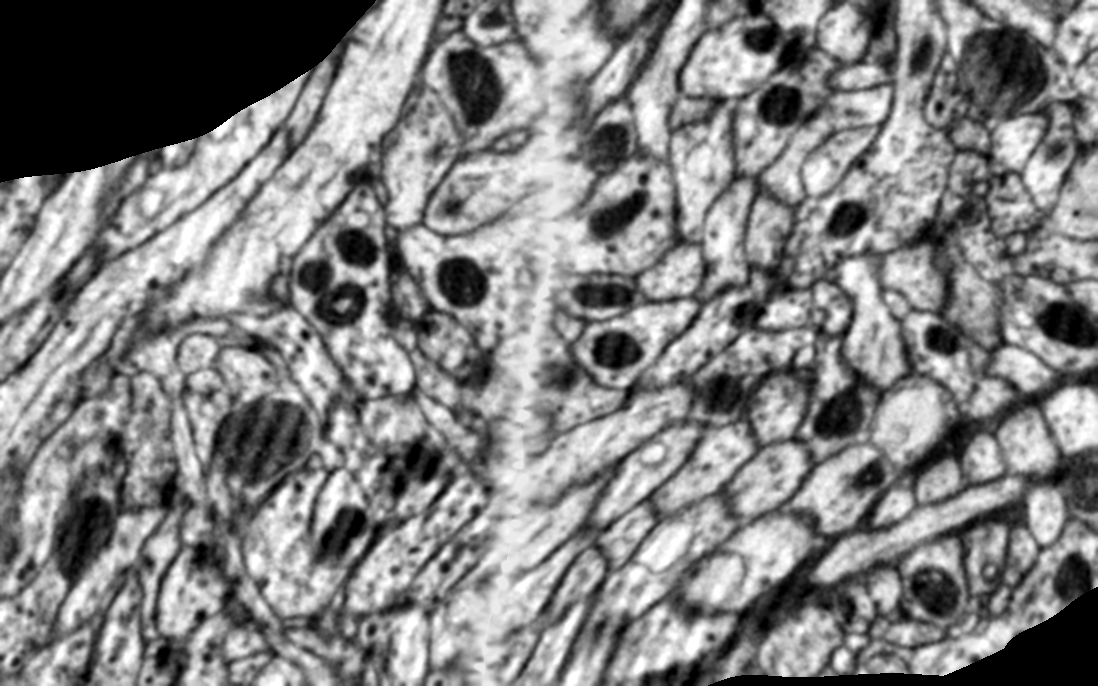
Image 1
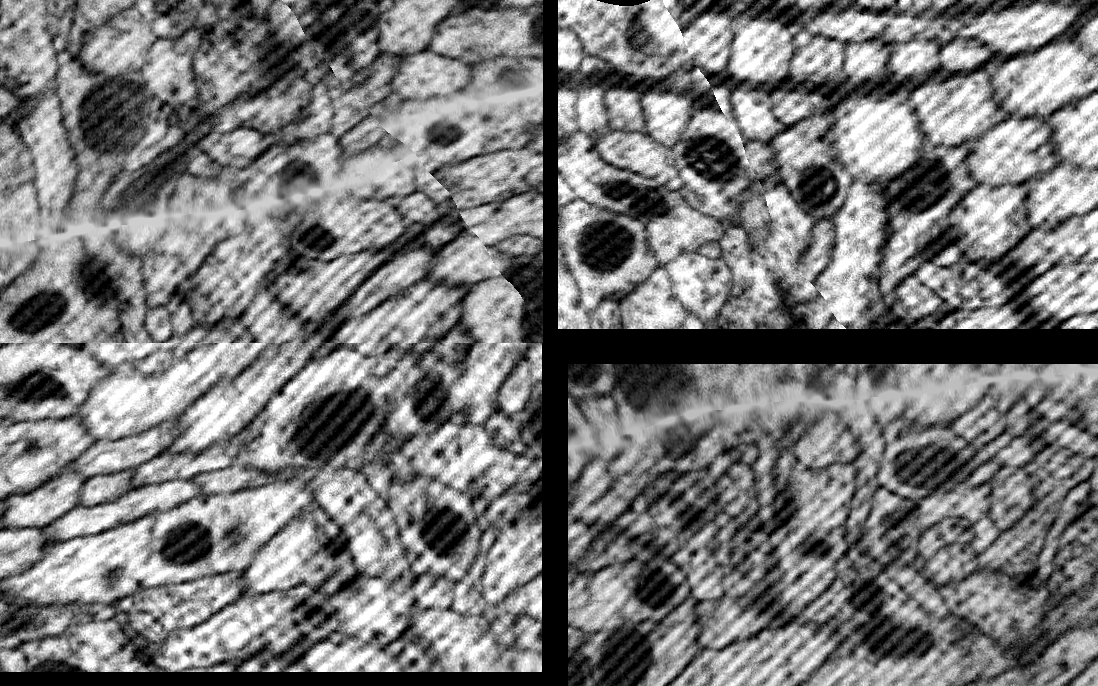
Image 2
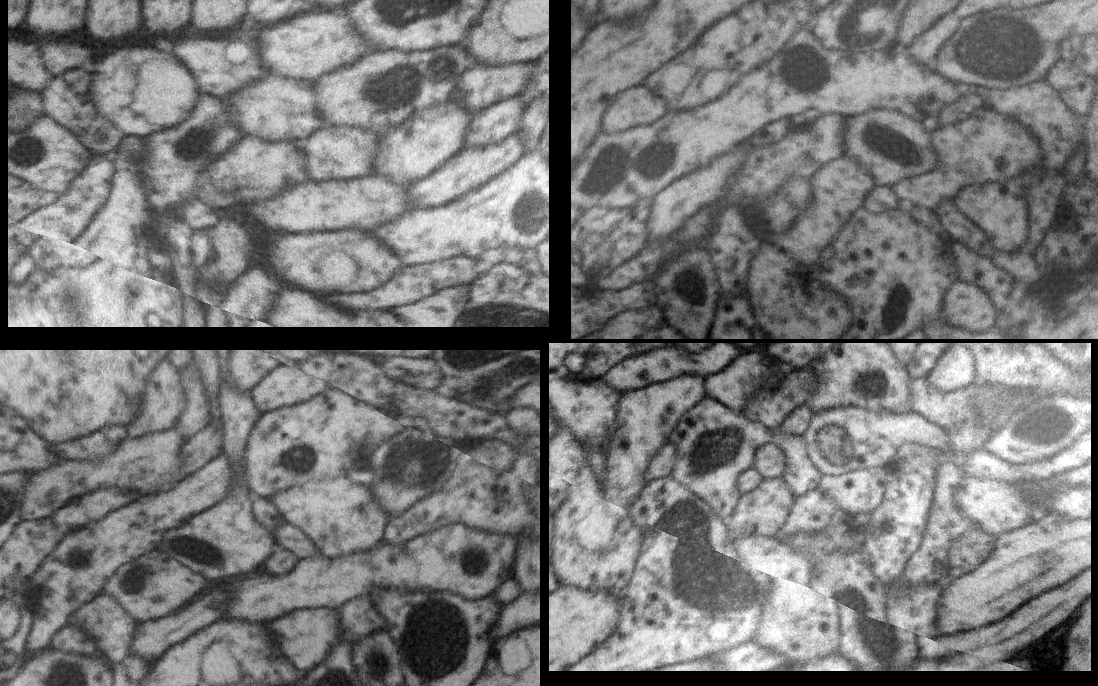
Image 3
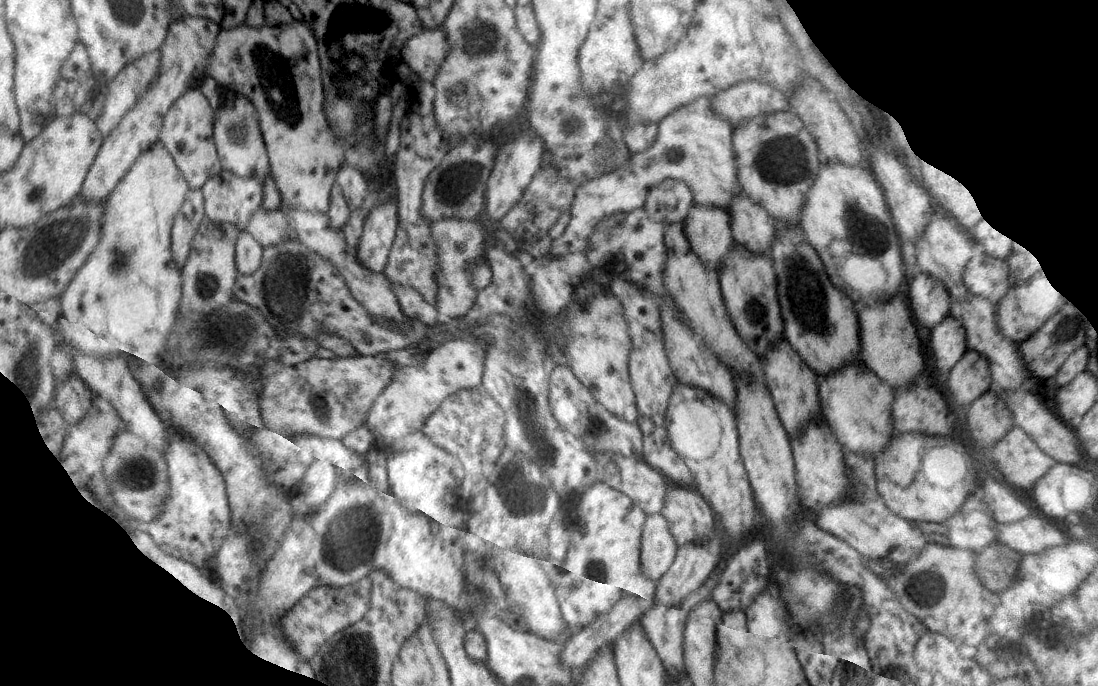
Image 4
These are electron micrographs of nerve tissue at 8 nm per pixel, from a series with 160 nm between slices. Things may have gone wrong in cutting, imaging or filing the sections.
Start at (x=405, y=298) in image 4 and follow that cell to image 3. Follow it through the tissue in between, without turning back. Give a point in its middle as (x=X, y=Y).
(x=668, y=362)

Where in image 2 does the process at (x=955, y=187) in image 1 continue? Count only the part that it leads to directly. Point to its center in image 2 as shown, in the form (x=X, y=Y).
(x=754, y=294)

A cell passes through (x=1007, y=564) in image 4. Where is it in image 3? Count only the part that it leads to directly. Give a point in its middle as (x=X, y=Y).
(x=22, y=108)

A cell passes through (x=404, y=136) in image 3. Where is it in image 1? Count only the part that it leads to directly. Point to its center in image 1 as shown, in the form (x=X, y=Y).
(x=620, y=537)

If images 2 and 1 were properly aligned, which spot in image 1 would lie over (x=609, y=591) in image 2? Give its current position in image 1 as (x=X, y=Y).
(x=492, y=185)

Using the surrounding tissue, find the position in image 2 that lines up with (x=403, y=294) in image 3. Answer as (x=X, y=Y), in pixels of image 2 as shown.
(x=1097, y=323)

